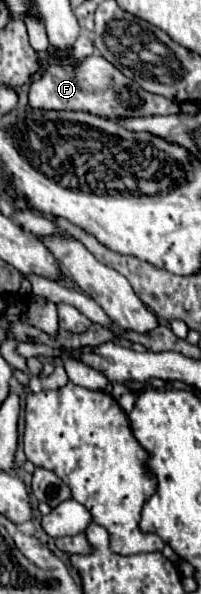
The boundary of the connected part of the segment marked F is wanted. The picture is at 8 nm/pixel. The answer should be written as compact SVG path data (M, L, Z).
M88 56L76 68L62 68L50 64L30 86L30 106L40 110L84 110L102 118L132 118L132 116L158 116L178 114L176 102L146 92L134 80L128 80L116 66L102 56Z

